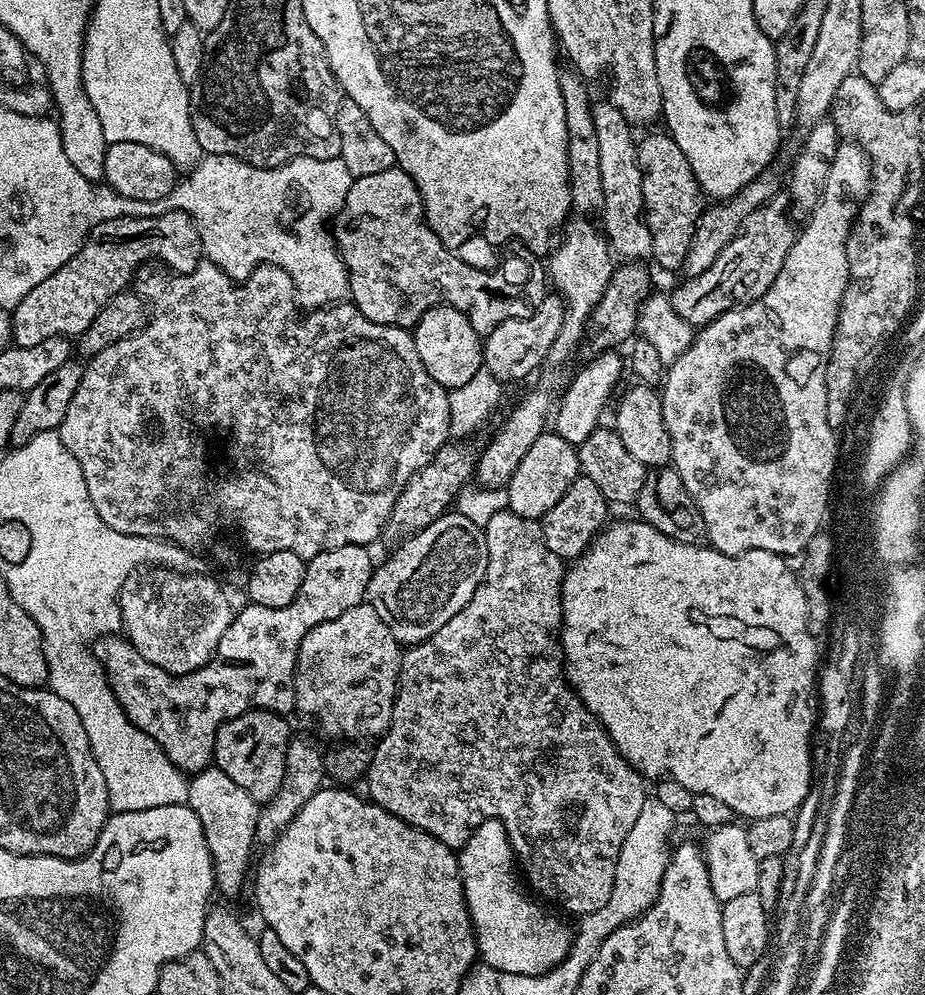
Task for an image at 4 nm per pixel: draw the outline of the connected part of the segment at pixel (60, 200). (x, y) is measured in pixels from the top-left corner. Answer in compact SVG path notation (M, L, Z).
M22 115L16 117L16 136L24 136L24 140L32 140L32 136L36 136L36 140L40 139L40 148L20 148L20 216L44 216L44 208L40 208L40 212L32 208L32 200L36 200L32 192L52 192L52 200L48 200L52 208L60 208L60 212L84 212L84 224L80 224L80 228L72 228L72 236L81 236L80 240L64 240L64 244L76 244L78 252L94 226L103 221L120 217L160 217L162 212L184 212L192 217L200 230L203 255L233 280L243 282L261 264L273 264L290 274L293 289L305 309L323 308L343 301L349 295L348 271L330 231L330 225L346 202L346 194L354 179L350 170L346 170L346 162L342 162L339 156L325 160L299 156L276 168L259 168L233 156L205 155L185 175L189 176L185 180L183 177L176 183L174 190L166 194L166 198L150 201L126 198L107 186L95 187L98 189L90 192L91 181L84 179L75 169L66 155L64 145L58 142L55 135L43 134L39 124L39 121Z

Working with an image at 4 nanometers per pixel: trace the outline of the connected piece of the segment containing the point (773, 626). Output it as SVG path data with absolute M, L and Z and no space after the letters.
M633 518L633 520L616 520L600 529L596 533L596 537L592 540L592 544L582 553L577 560L571 561L567 565L564 581L560 587L560 601L562 602L562 616L560 626L560 647L564 657L564 677L568 679L574 691L578 694L578 698L582 698L582 702L590 710L590 714L594 714L594 718L600 720L600 724L608 731L608 737L614 742L614 746L624 755L626 762L637 772L645 777L655 778L667 777L669 780L680 783L692 793L710 794L714 798L719 798L721 802L726 802L726 806L730 806L730 810L745 821L751 822L761 820L762 818L774 818L774 814L792 814L795 808L803 802L808 796L808 788L812 784L812 754L813 744L812 727L815 729L818 724L818 658L816 662L816 646L817 641L812 639L807 633L806 620L806 600L803 597L802 586L798 579L797 573L788 569L789 561L785 557L780 556L777 552L770 550L750 550L743 552L737 556L727 556L722 554L716 548L711 546L703 546L699 543L683 544L674 538L670 538L666 534L662 534L658 530L654 530L654 526L650 526L644 520Z

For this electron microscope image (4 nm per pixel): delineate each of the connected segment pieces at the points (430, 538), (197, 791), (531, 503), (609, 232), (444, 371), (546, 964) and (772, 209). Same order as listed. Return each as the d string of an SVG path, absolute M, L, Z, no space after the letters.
M455 510L445 512L397 548L393 556L373 567L366 600L378 610L378 618L396 641L411 646L442 630L470 602L486 574L488 551L483 528Z
M215 766L203 768L189 779L187 805L194 810L194 814L198 814L202 834L206 834L206 846L216 871L215 891L224 896L238 895L244 888L244 875L247 872L249 875L254 864L252 848L257 847L256 827L261 805L250 798L238 782L232 781L221 768Z
M555 430L544 431L538 442L526 450L526 458L522 458L518 470L514 470L514 478L510 478L507 511L540 521L546 510L550 510L550 506L556 505L558 498L566 494L566 486L570 486L578 475L581 475L581 471L577 445L566 442L566 438L559 436Z
M610 102L595 109L598 130L598 170L602 170L602 194L604 224L602 231L609 248L617 257L628 262L644 262L651 257L652 239L648 224L642 219L644 195L642 194L642 170L638 162L637 137L632 137L633 125L627 123L623 114Z
M439 304L436 308L426 310L415 326L414 335L418 358L422 366L426 366L426 374L430 374L430 378L434 378L434 382L443 388L451 390L466 386L474 374L482 371L484 346L481 333L470 326L466 314L454 310L450 305Z
M484 820L459 849L460 877L464 887L464 901L472 919L472 929L476 935L476 951L479 959L489 964L494 970L502 970L506 974L522 974L523 976L542 976L557 968L568 957L572 950L573 929L567 928L556 916L543 912L531 895L523 896L512 883L516 876L512 873L514 857L512 847L506 834L506 826L500 820Z
M773 198L754 210L730 246L726 246L726 250L714 258L710 270L702 270L702 274L687 277L683 281L685 284L671 290L671 301L678 317L693 326L703 326L723 312L747 304L750 300L757 300L766 294L766 290L770 290L774 278L778 278L778 270L782 270L782 262L786 262L786 254L790 254L790 246L796 241L797 234L797 229L792 228L793 217L785 201L781 200Z

